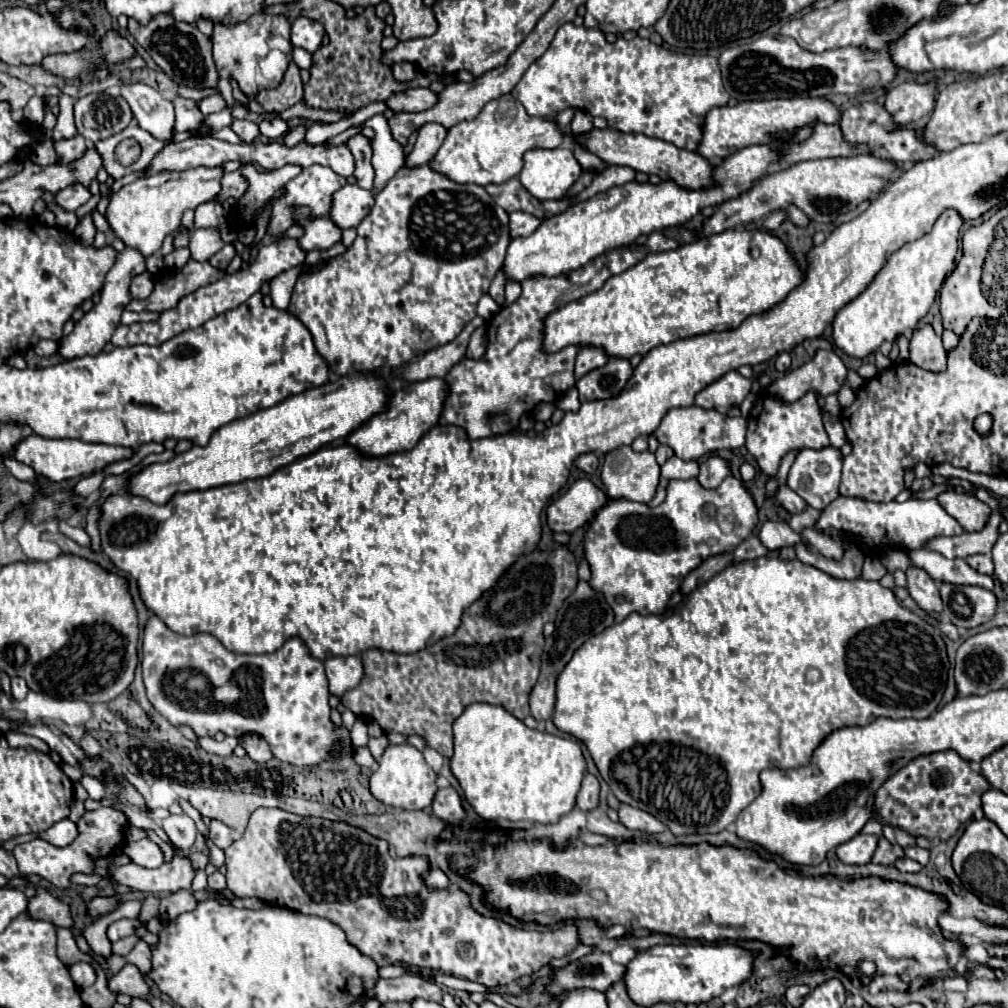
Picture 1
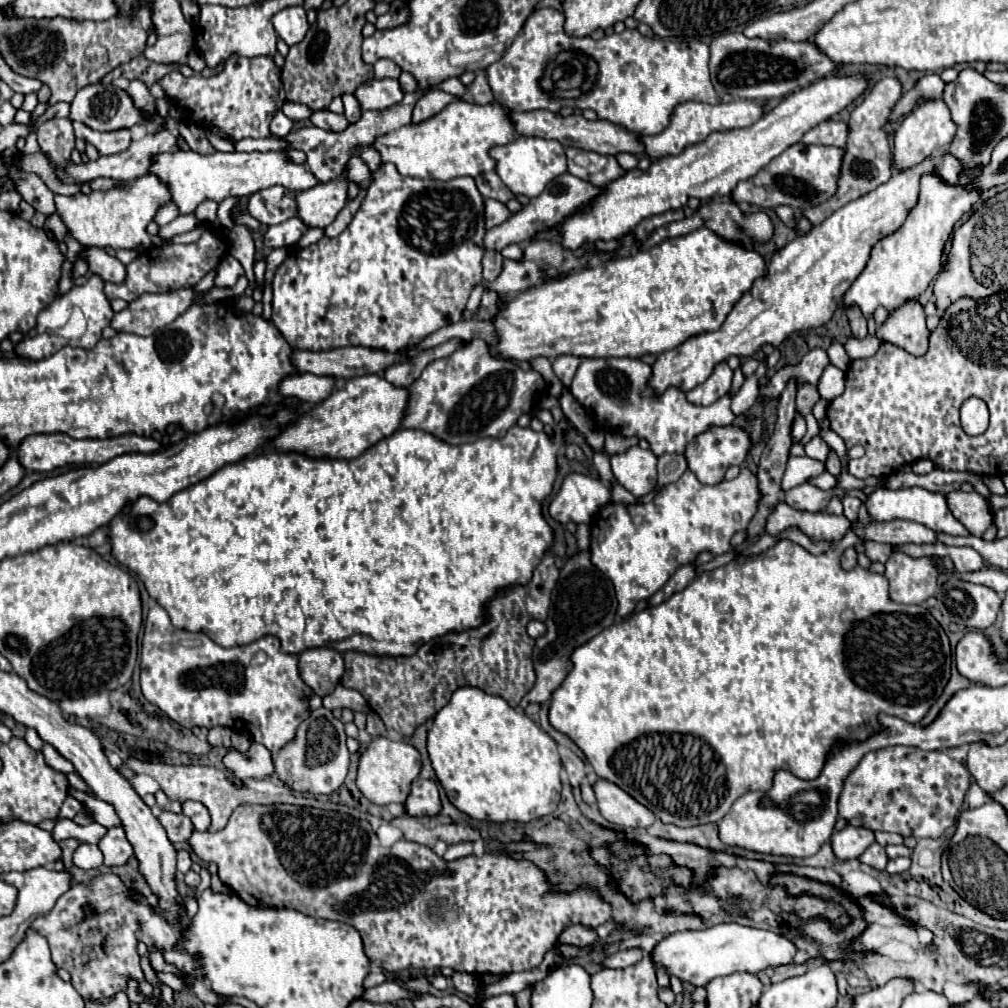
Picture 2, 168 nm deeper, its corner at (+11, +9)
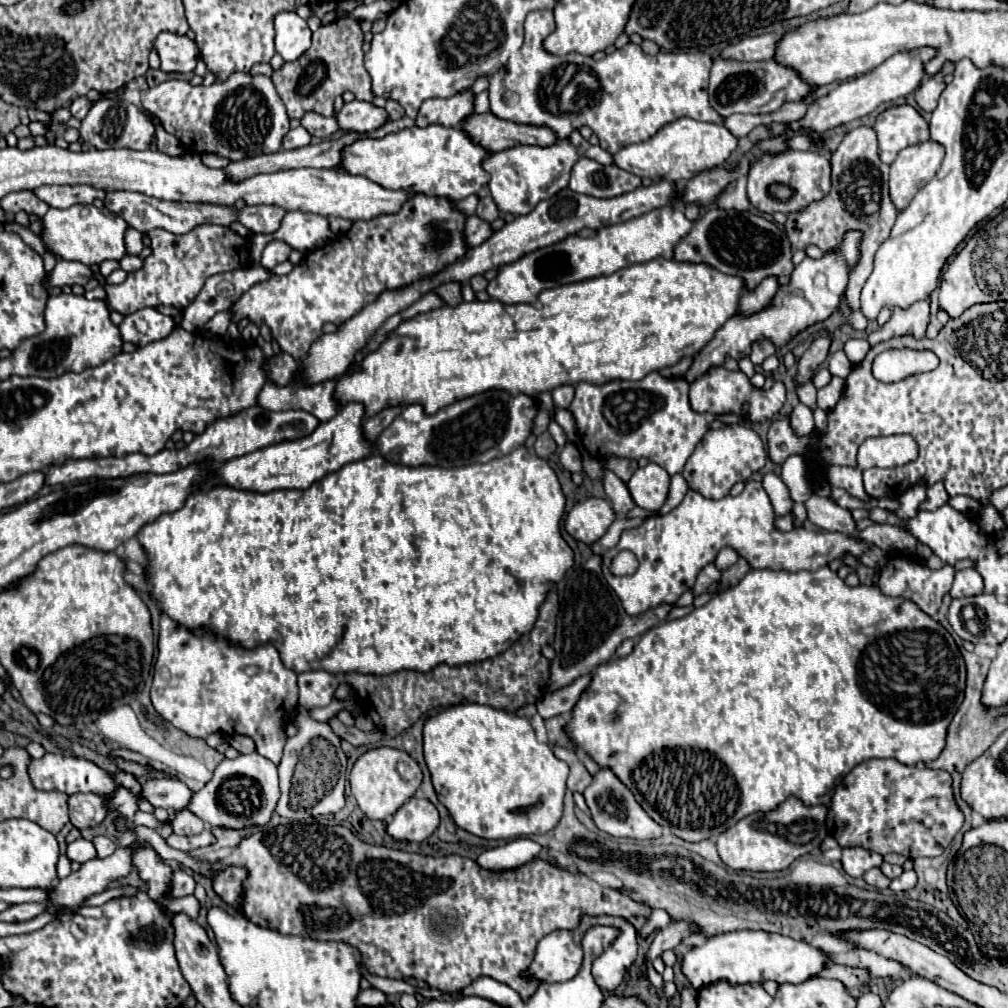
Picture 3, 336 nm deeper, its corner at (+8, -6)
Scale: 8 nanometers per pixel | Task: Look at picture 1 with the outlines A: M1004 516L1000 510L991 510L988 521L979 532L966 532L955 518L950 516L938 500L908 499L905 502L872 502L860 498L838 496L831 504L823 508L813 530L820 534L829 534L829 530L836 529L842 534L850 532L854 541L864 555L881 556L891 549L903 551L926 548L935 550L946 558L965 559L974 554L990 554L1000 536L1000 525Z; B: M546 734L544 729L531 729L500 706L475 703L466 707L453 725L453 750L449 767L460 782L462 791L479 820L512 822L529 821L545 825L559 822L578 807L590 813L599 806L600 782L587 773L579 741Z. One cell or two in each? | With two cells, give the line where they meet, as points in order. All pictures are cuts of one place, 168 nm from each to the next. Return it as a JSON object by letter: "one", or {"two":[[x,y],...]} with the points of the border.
{"A":{"two":[[964,531],[956,535],[942,535],[931,538],[925,546]]},"B":{"two":[[586,772],[583,775],[580,789],[576,794],[575,804],[577,806]]}}

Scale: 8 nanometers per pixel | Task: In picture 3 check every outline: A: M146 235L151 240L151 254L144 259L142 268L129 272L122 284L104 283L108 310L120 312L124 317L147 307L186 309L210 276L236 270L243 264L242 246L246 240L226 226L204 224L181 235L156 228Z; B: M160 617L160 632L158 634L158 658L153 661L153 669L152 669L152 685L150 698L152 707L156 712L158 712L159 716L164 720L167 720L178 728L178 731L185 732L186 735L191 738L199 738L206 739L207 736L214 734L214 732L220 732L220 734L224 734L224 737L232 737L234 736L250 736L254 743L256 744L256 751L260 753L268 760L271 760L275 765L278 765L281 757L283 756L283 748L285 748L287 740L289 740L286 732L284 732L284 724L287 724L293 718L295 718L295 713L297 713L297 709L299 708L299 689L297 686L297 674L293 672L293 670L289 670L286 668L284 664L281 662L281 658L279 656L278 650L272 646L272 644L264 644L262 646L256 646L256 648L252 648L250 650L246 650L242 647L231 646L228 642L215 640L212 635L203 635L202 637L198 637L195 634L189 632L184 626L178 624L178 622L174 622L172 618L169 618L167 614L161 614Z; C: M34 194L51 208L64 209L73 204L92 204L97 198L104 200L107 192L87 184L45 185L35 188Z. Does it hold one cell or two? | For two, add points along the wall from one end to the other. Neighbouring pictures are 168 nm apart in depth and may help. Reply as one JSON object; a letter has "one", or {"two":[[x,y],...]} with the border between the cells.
{"A":"one","B":"one","C":"one"}

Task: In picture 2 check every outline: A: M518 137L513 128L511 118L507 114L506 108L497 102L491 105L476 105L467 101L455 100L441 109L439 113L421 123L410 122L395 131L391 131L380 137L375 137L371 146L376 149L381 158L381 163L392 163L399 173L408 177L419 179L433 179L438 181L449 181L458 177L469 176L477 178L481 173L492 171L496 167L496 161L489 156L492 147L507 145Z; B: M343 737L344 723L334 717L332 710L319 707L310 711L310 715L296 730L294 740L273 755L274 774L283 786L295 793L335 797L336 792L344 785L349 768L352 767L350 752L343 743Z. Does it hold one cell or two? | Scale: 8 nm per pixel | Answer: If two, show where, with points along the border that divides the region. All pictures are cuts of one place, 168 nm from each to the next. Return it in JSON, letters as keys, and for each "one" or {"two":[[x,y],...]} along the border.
{"A":"one","B":"one"}

